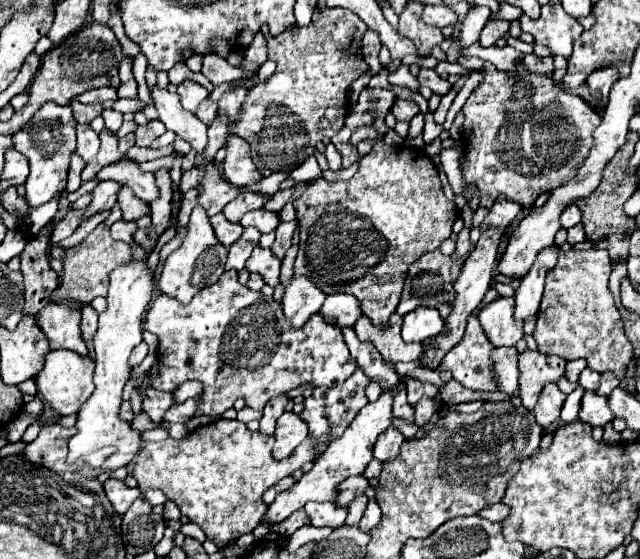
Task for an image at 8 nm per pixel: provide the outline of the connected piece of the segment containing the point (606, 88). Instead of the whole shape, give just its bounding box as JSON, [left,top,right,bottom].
[586,66,620,104]

